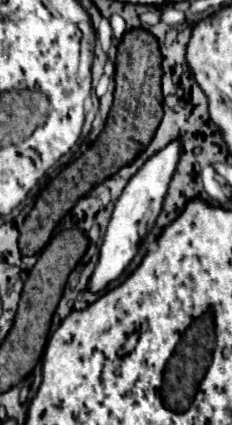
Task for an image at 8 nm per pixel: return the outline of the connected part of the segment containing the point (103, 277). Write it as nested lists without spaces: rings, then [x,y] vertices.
[[[172,141],[160,153],[156,153],[152,159],[148,159],[144,163],[144,167],[130,179],[130,183],[122,191],[120,199],[116,201],[110,225],[106,229],[106,235],[104,235],[104,241],[102,241],[102,247],[100,247],[98,265],[96,265],[96,269],[94,269],[94,273],[88,281],[88,291],[90,293],[104,291],[108,283],[116,281],[124,273],[124,269],[130,265],[130,261],[138,253],[140,241],[154,227],[154,223],[156,223],[156,219],[162,211],[162,201],[164,201],[164,195],[168,191],[168,183],[174,175],[178,159],[180,159],[180,141]]]

